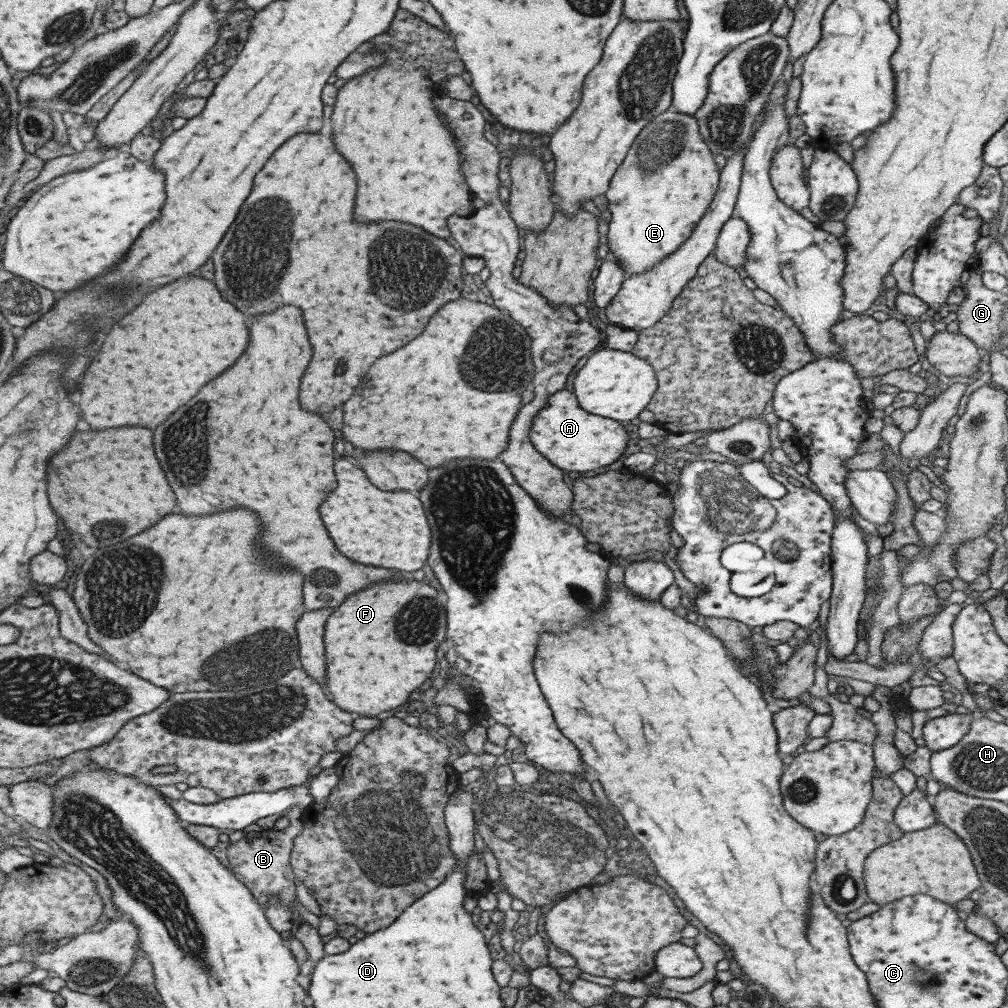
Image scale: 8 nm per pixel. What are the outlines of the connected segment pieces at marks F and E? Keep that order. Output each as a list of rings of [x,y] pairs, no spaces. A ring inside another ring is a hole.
[[[379,581],[377,584],[371,584],[367,586],[367,590],[361,589],[358,593],[350,594],[347,598],[347,602],[343,606],[337,608],[337,612],[329,618],[327,622],[327,676],[329,676],[329,692],[333,694],[335,702],[347,710],[347,712],[355,712],[355,716],[361,716],[366,718],[376,718],[377,714],[381,712],[387,712],[391,708],[396,706],[401,706],[407,700],[409,692],[411,694],[417,691],[419,685],[428,681],[428,676],[435,666],[435,646],[441,642],[443,646],[443,640],[446,633],[446,620],[445,620],[445,609],[444,604],[446,601],[446,596],[443,591],[435,590],[435,588],[423,583],[423,581]]]
[[[671,105],[639,131],[604,192],[611,216],[607,231],[609,254],[619,266],[625,266],[623,273],[627,271],[629,278],[651,270],[689,238],[717,188],[719,169],[712,155],[699,134],[694,117],[678,113]]]

